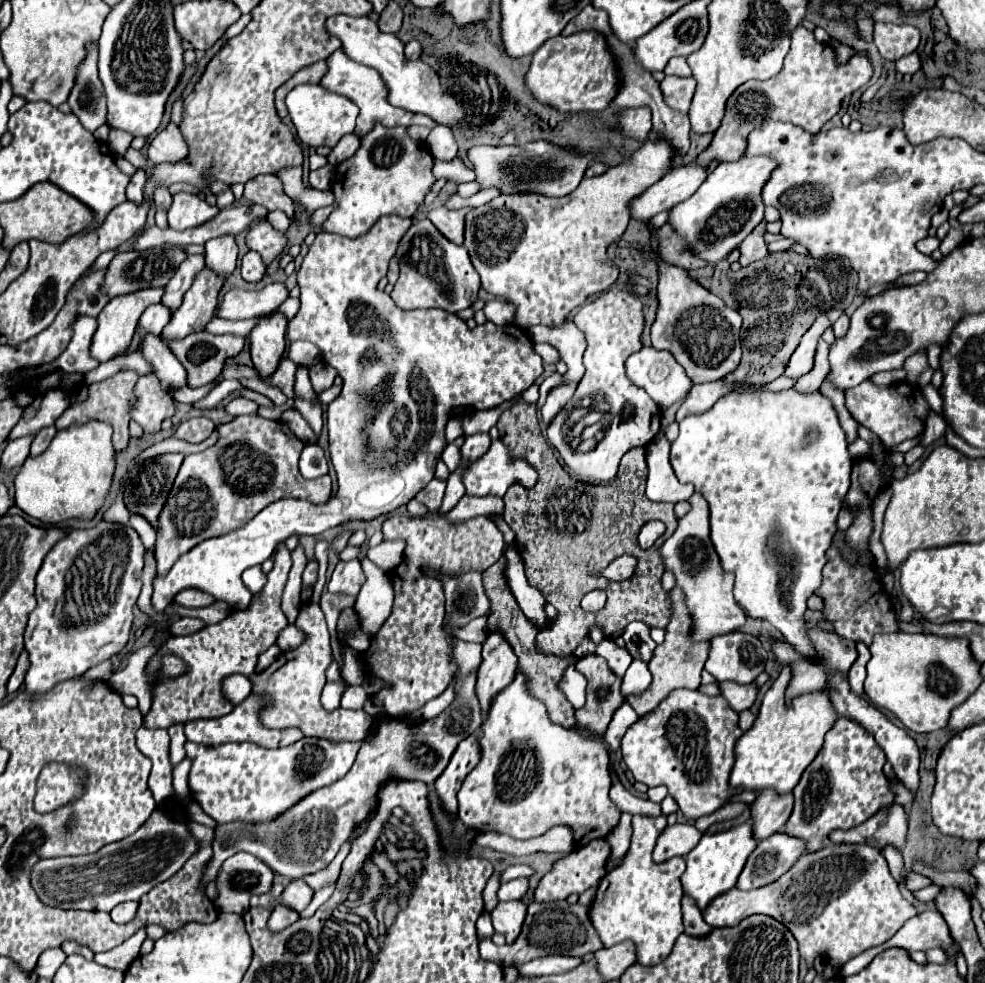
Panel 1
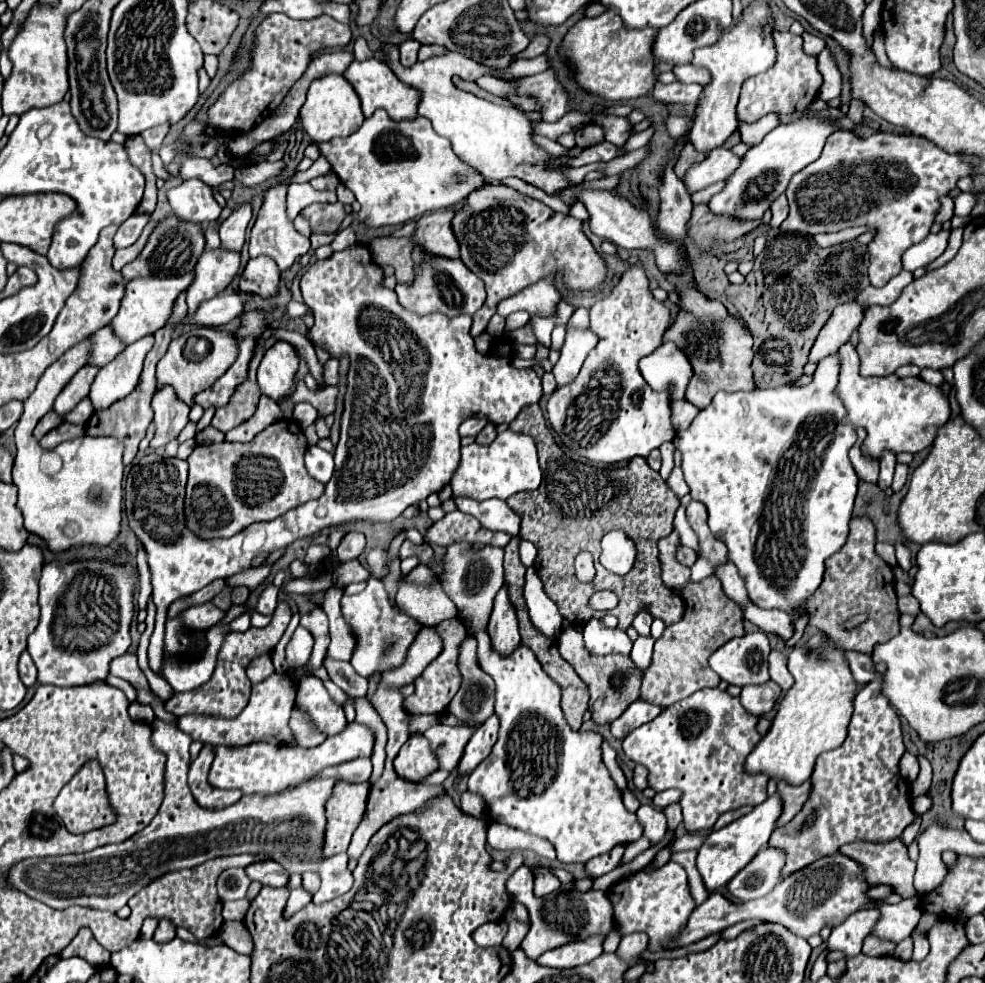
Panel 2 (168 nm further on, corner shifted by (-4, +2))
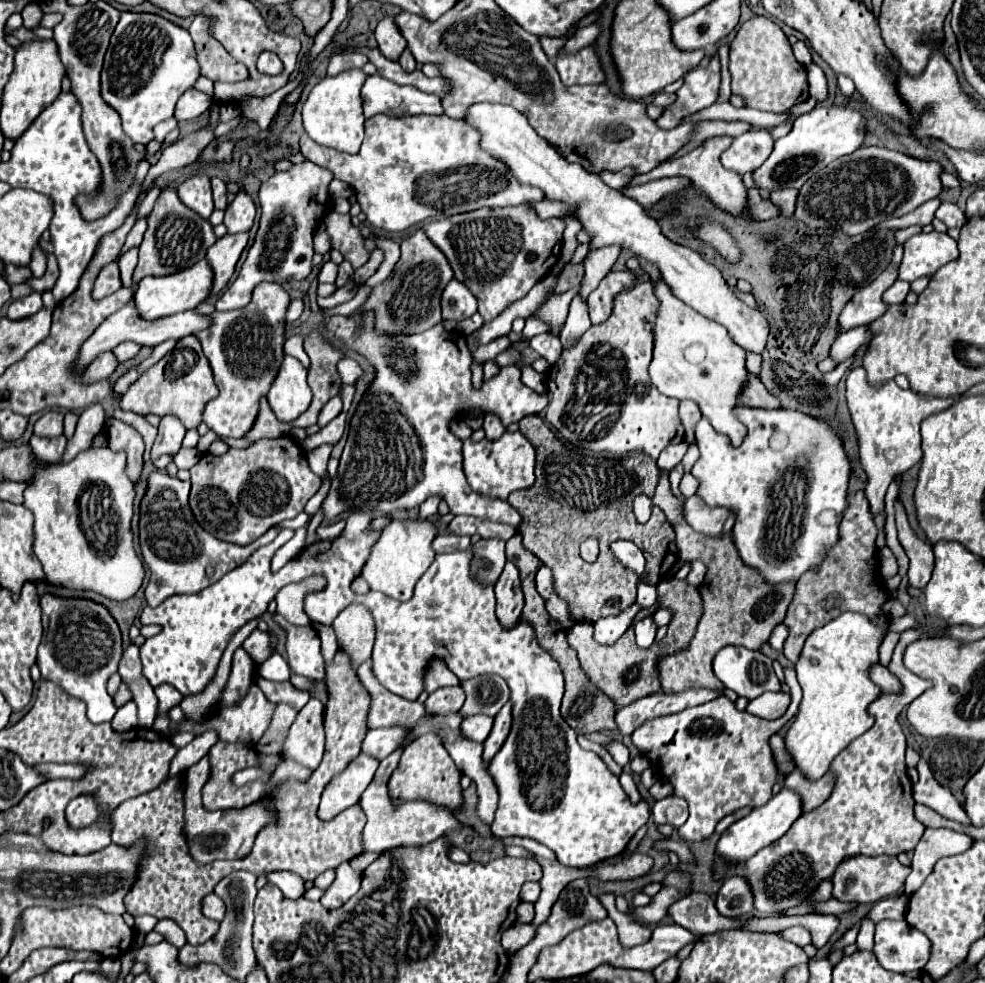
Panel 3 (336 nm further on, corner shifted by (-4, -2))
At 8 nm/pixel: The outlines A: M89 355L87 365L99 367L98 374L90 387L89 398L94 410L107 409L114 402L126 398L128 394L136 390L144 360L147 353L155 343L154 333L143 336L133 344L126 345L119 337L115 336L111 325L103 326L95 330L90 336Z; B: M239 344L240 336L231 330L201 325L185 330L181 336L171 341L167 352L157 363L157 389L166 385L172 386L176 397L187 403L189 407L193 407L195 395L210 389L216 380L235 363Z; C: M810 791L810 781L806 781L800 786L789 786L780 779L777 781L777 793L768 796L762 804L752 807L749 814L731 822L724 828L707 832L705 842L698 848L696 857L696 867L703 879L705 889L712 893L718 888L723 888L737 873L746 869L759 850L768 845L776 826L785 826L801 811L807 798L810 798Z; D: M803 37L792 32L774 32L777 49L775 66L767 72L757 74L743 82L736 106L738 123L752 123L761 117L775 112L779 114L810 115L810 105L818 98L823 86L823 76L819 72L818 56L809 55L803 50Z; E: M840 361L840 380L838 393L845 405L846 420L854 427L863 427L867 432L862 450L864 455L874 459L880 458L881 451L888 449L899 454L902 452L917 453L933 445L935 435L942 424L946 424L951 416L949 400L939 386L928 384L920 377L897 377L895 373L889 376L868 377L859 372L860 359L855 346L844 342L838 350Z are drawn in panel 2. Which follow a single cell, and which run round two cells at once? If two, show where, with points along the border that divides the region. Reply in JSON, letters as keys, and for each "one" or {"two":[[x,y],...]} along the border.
{"A":{"two":[[126,345],[112,358],[99,369]]},"B":"one","C":{"two":[[776,794],[781,798],[781,812],[776,821],[777,825]]},"D":"one","E":"one"}

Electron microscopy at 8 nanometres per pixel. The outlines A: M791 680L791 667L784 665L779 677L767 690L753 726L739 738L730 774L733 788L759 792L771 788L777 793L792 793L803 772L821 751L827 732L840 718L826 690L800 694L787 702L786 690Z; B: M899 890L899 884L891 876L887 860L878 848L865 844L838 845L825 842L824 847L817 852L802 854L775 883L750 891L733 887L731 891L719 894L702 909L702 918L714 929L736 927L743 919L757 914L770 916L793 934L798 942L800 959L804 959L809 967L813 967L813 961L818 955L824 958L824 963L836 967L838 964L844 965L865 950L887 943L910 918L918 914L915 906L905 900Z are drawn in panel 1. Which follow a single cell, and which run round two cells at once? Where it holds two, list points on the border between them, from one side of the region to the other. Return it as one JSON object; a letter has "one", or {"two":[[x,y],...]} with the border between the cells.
{"A":"one","B":"one"}

